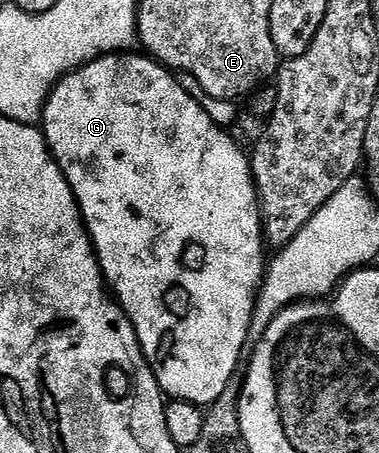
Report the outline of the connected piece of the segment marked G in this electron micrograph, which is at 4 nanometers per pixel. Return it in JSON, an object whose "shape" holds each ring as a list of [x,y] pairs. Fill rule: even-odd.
{"shape":[[[118,53],[115,55],[104,55],[95,61],[85,63],[78,67],[76,71],[72,71],[70,75],[60,79],[53,87],[52,93],[49,94],[49,100],[45,102],[45,113],[43,116],[43,130],[45,132],[45,140],[49,146],[49,151],[55,157],[55,161],[59,165],[59,169],[63,169],[63,173],[67,177],[67,181],[71,185],[71,189],[77,198],[77,204],[81,210],[81,216],[85,219],[85,228],[89,230],[89,240],[93,243],[93,248],[97,254],[97,260],[101,266],[101,272],[105,278],[105,286],[111,292],[114,299],[117,300],[118,305],[127,313],[127,317],[131,321],[131,325],[135,329],[135,333],[139,337],[139,345],[141,346],[141,353],[145,357],[145,362],[151,368],[153,366],[152,378],[155,380],[158,387],[170,400],[180,401],[183,403],[196,403],[198,405],[212,405],[217,398],[227,389],[229,383],[234,382],[237,366],[242,366],[243,355],[241,359],[241,350],[245,347],[245,342],[248,341],[249,335],[253,331],[253,314],[255,313],[255,303],[257,295],[261,291],[261,285],[265,281],[265,268],[267,266],[267,244],[265,242],[265,228],[261,225],[261,209],[257,201],[257,186],[253,180],[253,165],[247,151],[244,151],[235,140],[229,136],[230,132],[224,127],[220,127],[207,115],[203,109],[203,105],[187,93],[180,85],[179,78],[170,68],[160,64],[156,59],[150,57],[148,54],[140,53]]]}

